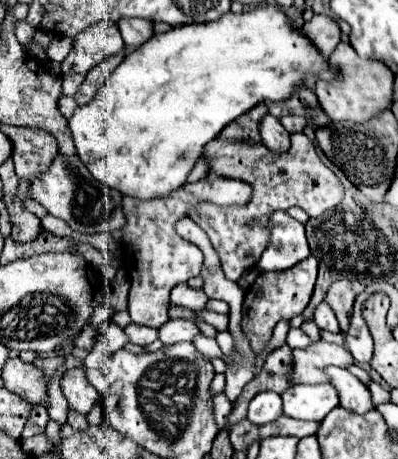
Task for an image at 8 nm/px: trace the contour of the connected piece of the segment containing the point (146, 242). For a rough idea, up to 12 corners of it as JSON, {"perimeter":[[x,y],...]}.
{"perimeter":[[215,175],[171,197],[123,197],[133,323],[159,327],[169,291],[203,267],[173,225],[199,201],[247,203]]}

